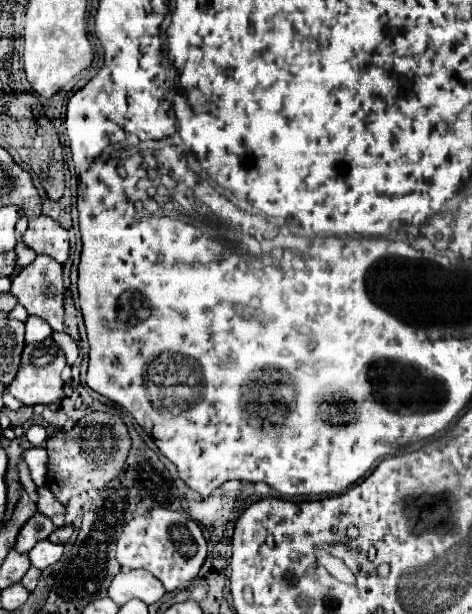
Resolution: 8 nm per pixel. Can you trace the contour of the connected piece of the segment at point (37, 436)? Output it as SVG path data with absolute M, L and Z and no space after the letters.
M41 425L31 426L25 435L28 435L28 439L34 443L34 447L42 446L48 438L46 429Z

